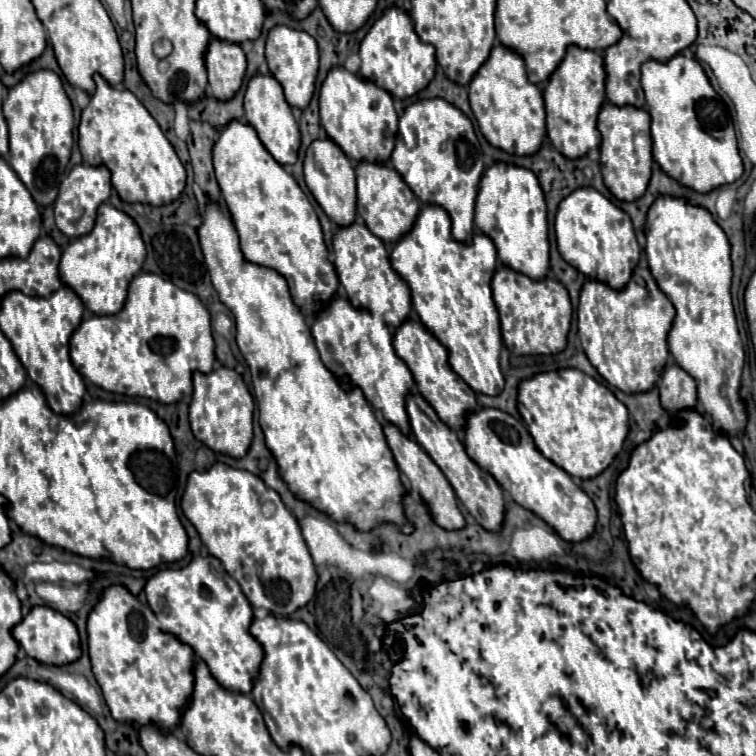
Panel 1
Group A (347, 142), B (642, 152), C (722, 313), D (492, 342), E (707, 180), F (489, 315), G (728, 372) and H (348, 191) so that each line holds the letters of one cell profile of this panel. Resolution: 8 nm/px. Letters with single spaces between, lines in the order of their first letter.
A
B
C G
D F
E
H

